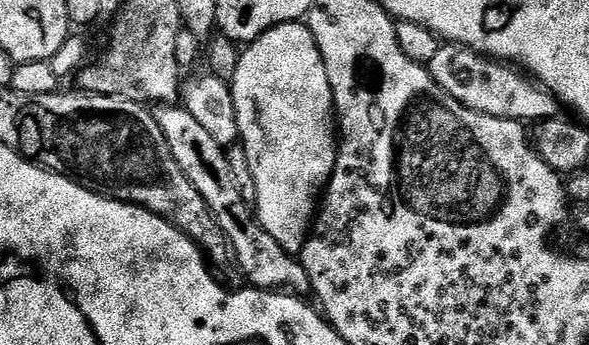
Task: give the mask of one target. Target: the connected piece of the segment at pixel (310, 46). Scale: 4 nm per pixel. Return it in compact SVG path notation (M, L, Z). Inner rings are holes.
M296 23L273 26L265 31L240 52L237 75L229 84L237 107L239 141L245 155L249 155L249 171L253 171L253 209L259 225L265 227L265 231L285 247L285 251L302 254L325 186L331 180L331 172L339 157L335 96L329 87L329 75L311 30L306 24Z

